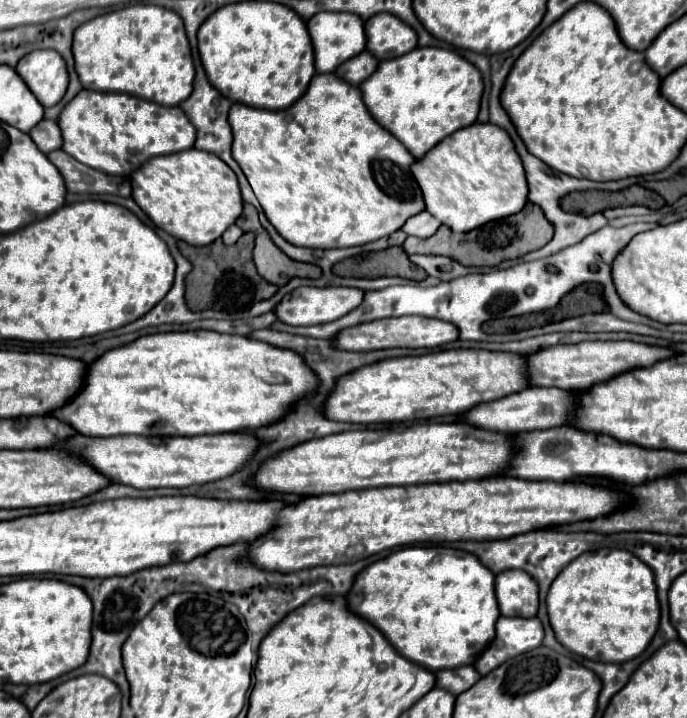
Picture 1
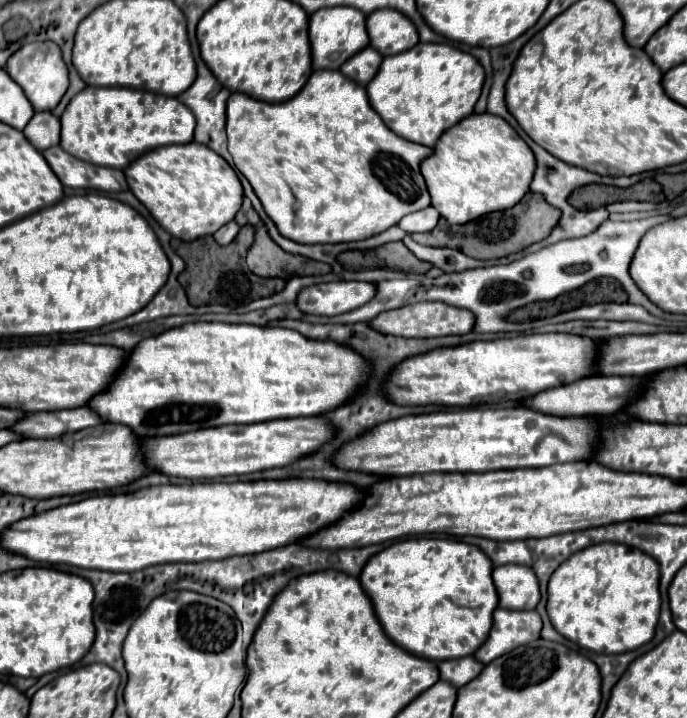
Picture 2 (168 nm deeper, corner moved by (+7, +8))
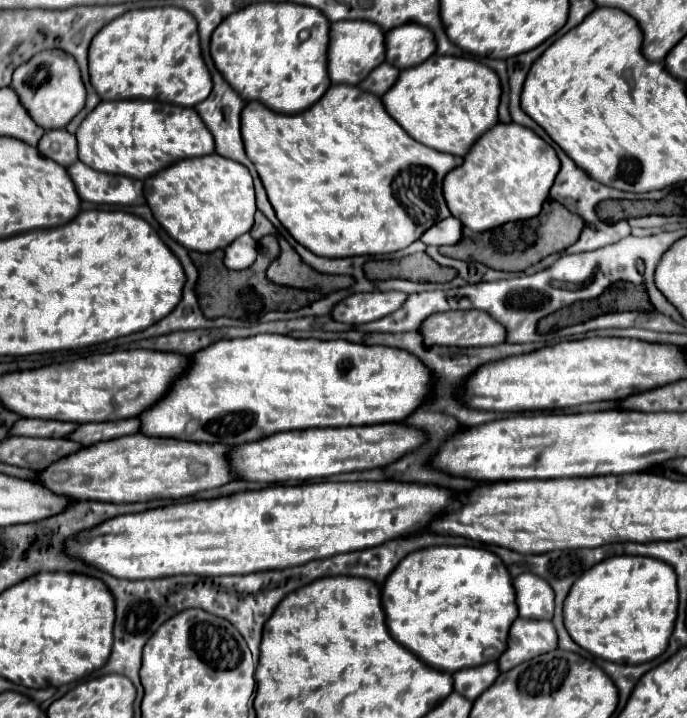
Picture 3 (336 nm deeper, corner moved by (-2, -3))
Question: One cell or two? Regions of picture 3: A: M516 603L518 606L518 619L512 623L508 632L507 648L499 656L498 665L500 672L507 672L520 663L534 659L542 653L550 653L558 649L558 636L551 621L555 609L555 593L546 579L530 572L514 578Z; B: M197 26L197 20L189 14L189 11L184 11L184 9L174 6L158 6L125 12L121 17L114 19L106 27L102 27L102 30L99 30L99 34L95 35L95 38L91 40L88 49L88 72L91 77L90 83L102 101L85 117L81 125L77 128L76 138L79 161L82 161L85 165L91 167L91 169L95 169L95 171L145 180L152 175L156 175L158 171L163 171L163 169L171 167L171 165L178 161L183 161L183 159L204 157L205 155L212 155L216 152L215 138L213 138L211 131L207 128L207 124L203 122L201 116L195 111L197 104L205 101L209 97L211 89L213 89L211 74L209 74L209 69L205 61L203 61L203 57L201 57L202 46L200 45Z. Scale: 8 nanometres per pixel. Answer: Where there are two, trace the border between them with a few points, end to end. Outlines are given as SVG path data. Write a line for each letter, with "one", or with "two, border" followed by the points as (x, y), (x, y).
A: two, border (518, 618), (543, 618), (550, 620)
B: two, border (102, 100), (149, 99), (194, 108)

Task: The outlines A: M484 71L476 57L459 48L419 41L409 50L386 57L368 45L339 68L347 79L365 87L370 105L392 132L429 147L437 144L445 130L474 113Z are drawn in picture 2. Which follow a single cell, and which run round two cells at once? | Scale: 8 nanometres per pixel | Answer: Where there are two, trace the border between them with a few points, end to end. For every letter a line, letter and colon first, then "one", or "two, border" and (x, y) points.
A: two, border (383, 57), (377, 72), (364, 86)

